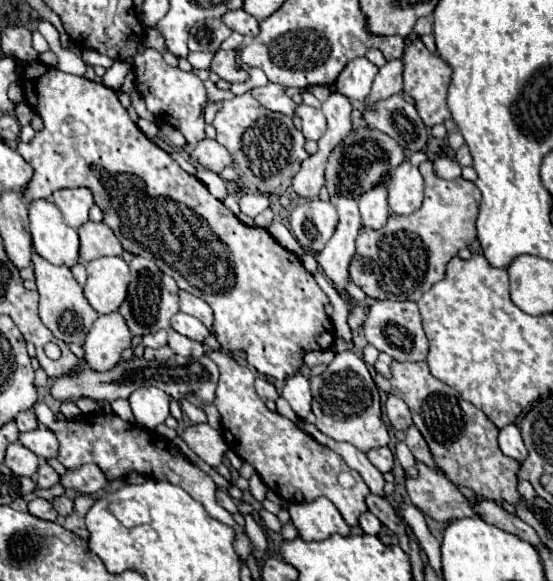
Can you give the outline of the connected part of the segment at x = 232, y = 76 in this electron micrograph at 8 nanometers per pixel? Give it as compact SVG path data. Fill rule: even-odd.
M220 49L210 63L210 71L214 71L220 79L228 81L228 83L244 83L248 79L246 69L234 69L234 61L236 61L238 53L236 51L224 51Z

